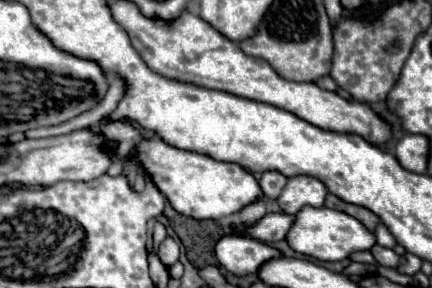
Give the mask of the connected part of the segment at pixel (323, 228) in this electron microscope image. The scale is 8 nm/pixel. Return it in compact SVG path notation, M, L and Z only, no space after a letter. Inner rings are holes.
M304 206L296 216L294 216L294 224L286 236L290 248L298 254L316 258L316 260L344 260L348 258L348 254L356 252L356 250L370 250L376 242L374 234L370 230L366 230L356 218L338 212L338 210L330 210L330 208L312 208L312 206Z

